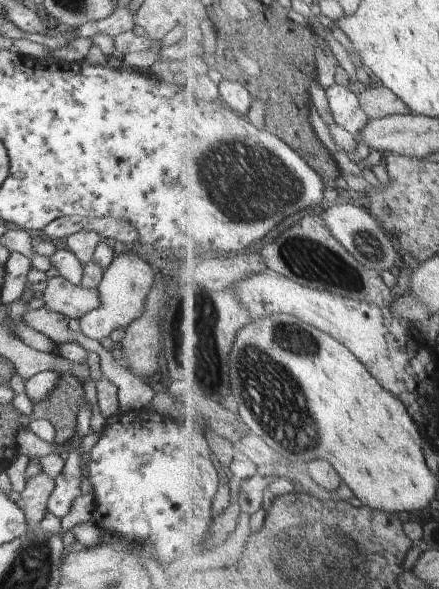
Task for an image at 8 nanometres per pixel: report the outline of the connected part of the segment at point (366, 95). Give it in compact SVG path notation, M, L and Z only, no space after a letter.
M386 85L369 86L362 89L359 97L362 108L372 120L411 113L410 107Z

